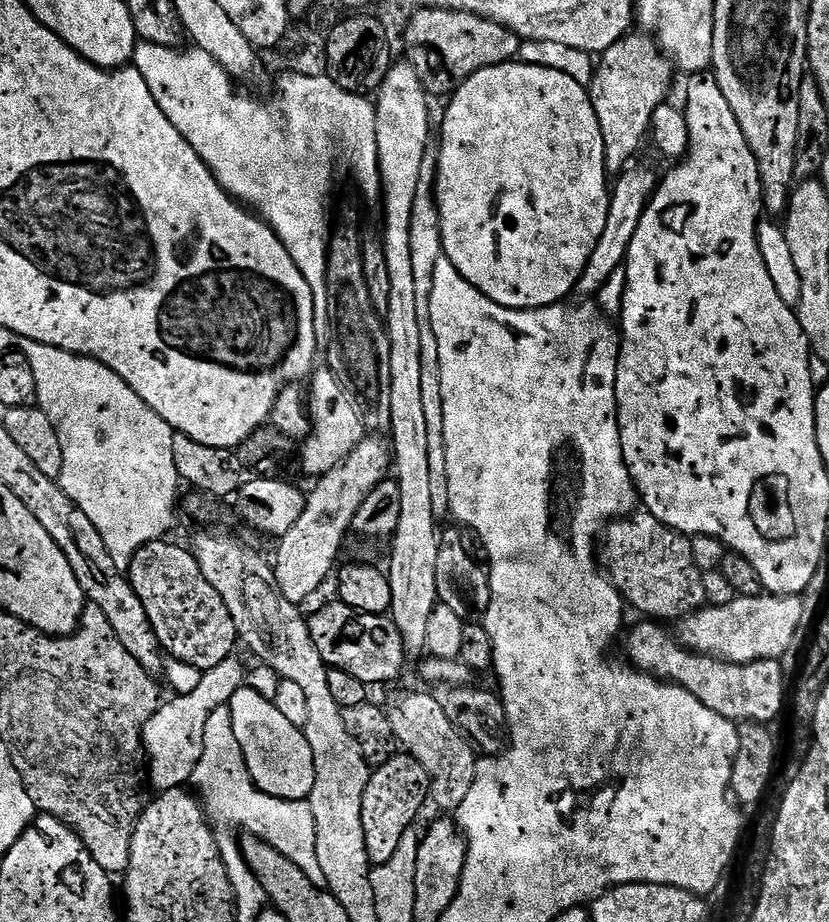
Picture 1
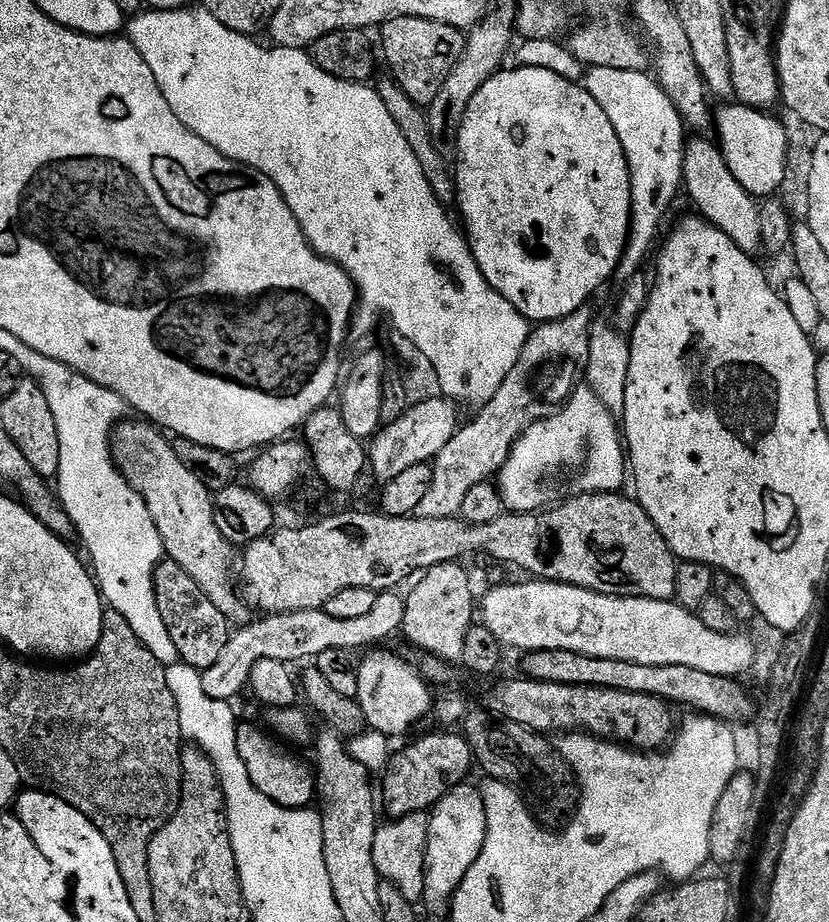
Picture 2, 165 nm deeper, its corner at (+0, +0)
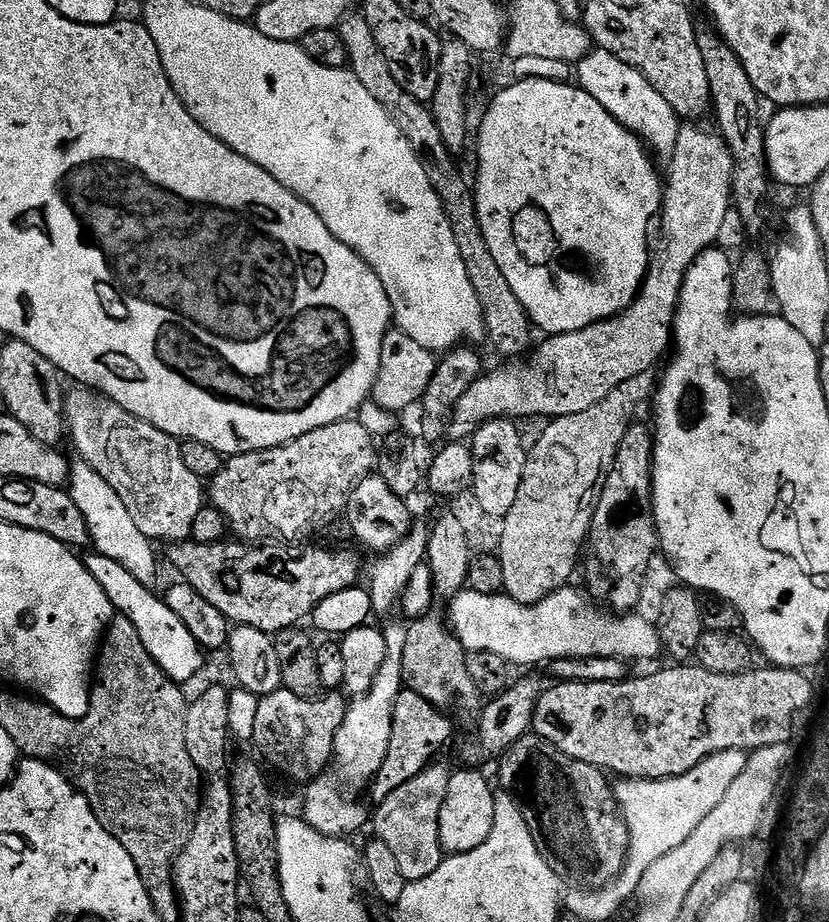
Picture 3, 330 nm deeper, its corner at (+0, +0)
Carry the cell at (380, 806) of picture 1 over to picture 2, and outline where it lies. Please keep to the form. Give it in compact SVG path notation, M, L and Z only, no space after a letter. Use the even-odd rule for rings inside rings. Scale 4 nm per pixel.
M456 730L440 731L444 732L432 732L422 737L420 744L412 744L405 752L397 751L393 755L382 776L384 789L378 792L383 811L385 808L391 819L397 820L415 812L427 813L451 788L469 779L468 771L474 768L474 757L468 740Z

